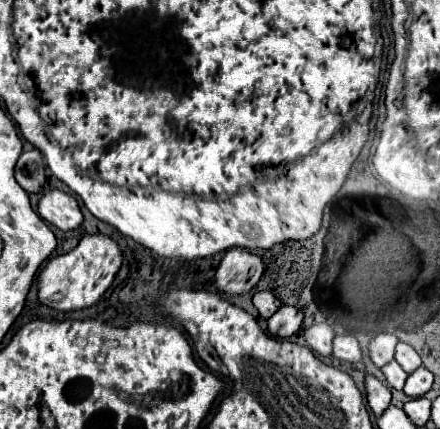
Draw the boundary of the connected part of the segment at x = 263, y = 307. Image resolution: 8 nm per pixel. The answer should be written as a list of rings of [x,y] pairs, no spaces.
[[[255,292],[253,294],[253,304],[259,310],[261,318],[269,318],[269,314],[275,314],[281,308],[281,302],[271,294],[271,292]]]

